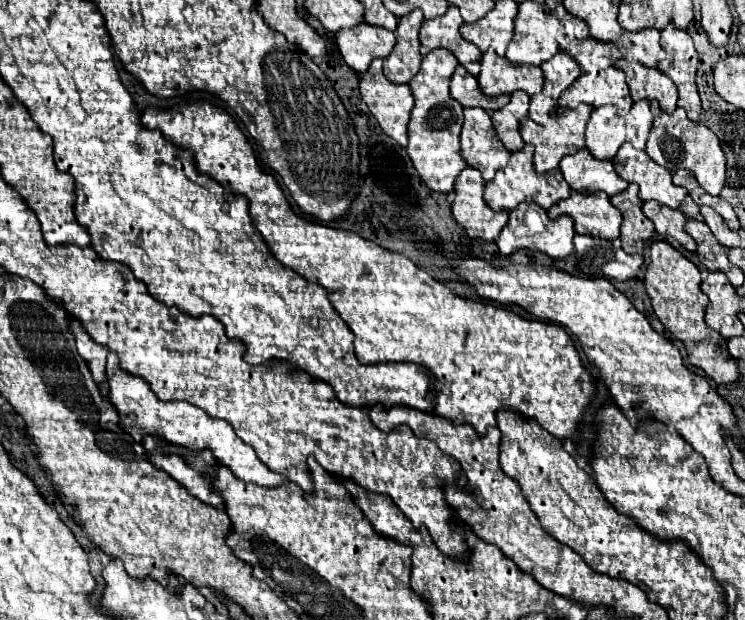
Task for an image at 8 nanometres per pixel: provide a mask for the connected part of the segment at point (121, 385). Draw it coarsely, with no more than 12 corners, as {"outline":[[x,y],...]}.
{"outline":[[107,356],[119,426],[191,452],[211,450],[237,478],[277,488],[231,424],[189,402],[157,400]]}

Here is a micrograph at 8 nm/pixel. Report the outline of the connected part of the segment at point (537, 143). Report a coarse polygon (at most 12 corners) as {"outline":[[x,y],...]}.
{"outline":[[541,96],[530,97],[519,124],[525,144],[535,146],[539,174],[559,168],[559,160],[585,148],[591,106],[557,106],[535,122]]}

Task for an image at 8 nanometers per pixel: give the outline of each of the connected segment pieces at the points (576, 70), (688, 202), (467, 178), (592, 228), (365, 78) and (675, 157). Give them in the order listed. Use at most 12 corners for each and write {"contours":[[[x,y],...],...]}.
{"contours":[[[557,52],[543,66],[545,101],[560,97],[581,74],[579,64]],[[689,196],[681,202],[681,210],[687,218],[703,220],[699,206]],[[479,170],[455,182],[453,218],[469,238],[493,242],[509,214],[483,200]],[[571,192],[547,210],[577,234],[619,238],[621,212],[605,192]],[[383,60],[361,74],[361,98],[405,148],[411,88],[389,82]],[[651,102],[647,156],[671,172],[691,170],[719,196],[725,156],[717,136],[683,108]]]}

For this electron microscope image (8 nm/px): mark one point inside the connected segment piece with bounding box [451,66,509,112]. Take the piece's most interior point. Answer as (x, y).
(464, 88)

